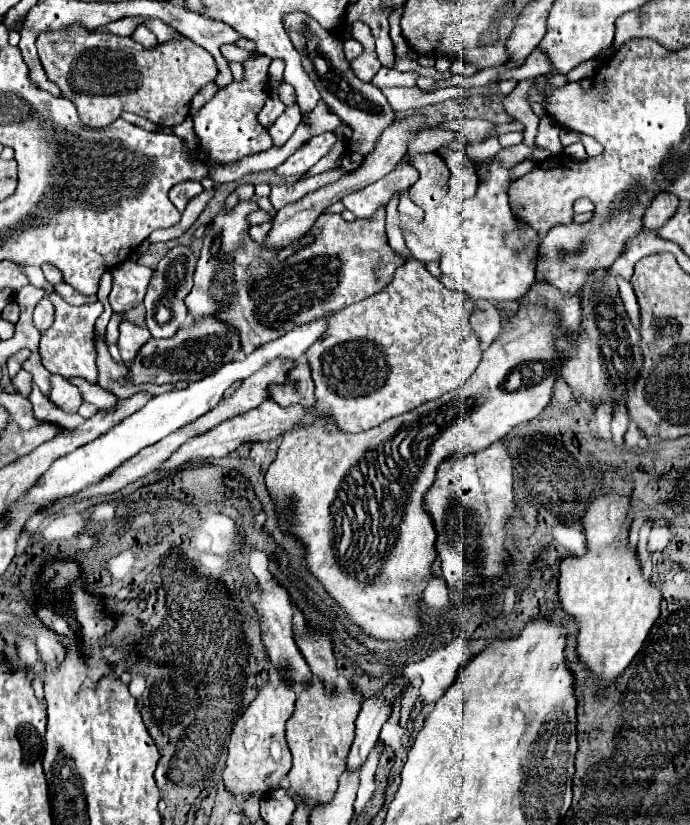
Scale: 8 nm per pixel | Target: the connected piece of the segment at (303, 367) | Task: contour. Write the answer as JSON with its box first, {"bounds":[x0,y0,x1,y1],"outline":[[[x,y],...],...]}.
{"bounds":[268,360,316,406],"outline":[[[304,360],[296,362],[292,370],[288,370],[288,378],[284,386],[272,386],[272,390],[268,390],[270,398],[280,406],[290,406],[290,404],[312,406],[316,398],[314,398],[314,382],[310,374],[312,372],[308,362]]]}

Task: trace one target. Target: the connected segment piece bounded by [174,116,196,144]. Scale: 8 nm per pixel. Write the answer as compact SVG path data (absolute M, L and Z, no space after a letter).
M188 116L182 124L178 124L178 126L174 128L174 134L180 136L182 140L186 140L188 144L196 142L196 140L194 140L194 132L192 132L192 116Z

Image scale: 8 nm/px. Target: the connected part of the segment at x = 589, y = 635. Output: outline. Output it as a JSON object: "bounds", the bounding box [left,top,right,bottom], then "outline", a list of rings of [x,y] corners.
{"bounds":[558,466,662,694],"outline":[[[600,466],[598,476],[602,488],[582,520],[588,550],[582,558],[564,558],[558,578],[560,606],[578,624],[576,654],[590,674],[594,694],[612,686],[636,658],[660,614],[662,600],[662,594],[644,580],[640,562],[628,548],[628,536],[620,540],[620,546],[614,546],[626,522],[630,482],[614,474],[610,466]]]}

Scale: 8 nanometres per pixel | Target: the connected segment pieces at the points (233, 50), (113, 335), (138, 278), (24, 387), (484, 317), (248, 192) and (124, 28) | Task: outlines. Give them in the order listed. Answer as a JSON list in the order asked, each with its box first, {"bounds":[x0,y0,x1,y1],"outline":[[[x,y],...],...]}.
[{"bounds":[220,44,254,62],"outline":[[[223,44],[220,47],[222,55],[227,59],[227,61],[244,62],[245,60],[252,58],[254,53],[248,52],[235,44]]]},{"bounds":[106,313,123,346],"outline":[[[114,313],[112,318],[110,319],[107,329],[106,329],[106,346],[110,346],[113,343],[117,342],[119,336],[119,325],[122,321],[123,314],[121,313]]]},{"bounds":[110,260,154,312],"outline":[[[126,260],[120,266],[116,266],[112,270],[114,284],[110,292],[110,304],[114,312],[126,312],[142,304],[148,292],[152,274],[154,274],[152,268],[132,262],[132,260]]]},{"bounds":[12,370,32,396],"outline":[[[22,370],[22,374],[18,374],[14,380],[12,380],[12,386],[16,388],[16,392],[20,392],[22,396],[30,396],[30,392],[32,392],[32,376],[26,372],[26,370]]]},{"bounds":[465,295,501,347],"outline":[[[465,295],[467,300],[474,302],[475,308],[470,316],[470,324],[479,336],[483,347],[488,347],[501,331],[500,315],[496,310],[496,300],[474,299]]]},{"bounds":[226,184,254,210],"outline":[[[244,184],[244,186],[238,186],[230,196],[228,196],[228,200],[226,200],[226,208],[230,210],[236,202],[246,202],[246,200],[252,200],[252,196],[254,196],[254,186],[250,186],[250,184]]]},{"bounds":[98,18,142,36],"outline":[[[122,18],[122,20],[116,20],[116,22],[112,22],[110,26],[102,26],[102,28],[98,28],[100,32],[108,32],[108,34],[116,34],[116,36],[130,36],[132,32],[134,32],[134,28],[138,26],[138,24],[142,24],[142,18]]]}]

